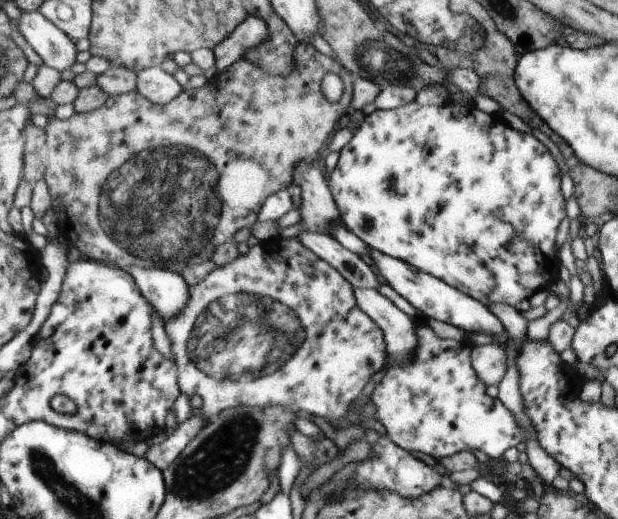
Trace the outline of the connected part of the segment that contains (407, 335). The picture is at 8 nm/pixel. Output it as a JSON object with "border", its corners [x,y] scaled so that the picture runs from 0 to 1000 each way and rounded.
{"border":[[[571,557],[573,574],[576,576],[576,588],[583,592],[586,599],[620,640],[621,667],[626,676],[625,705],[617,713],[612,713],[600,724],[600,732],[613,738],[625,721],[625,715],[633,707],[646,707],[655,699],[662,699],[670,684],[670,674],[675,671],[675,653],[670,642],[672,622],[663,609],[652,605],[649,597],[642,595],[623,570],[613,566],[607,557]]]}

